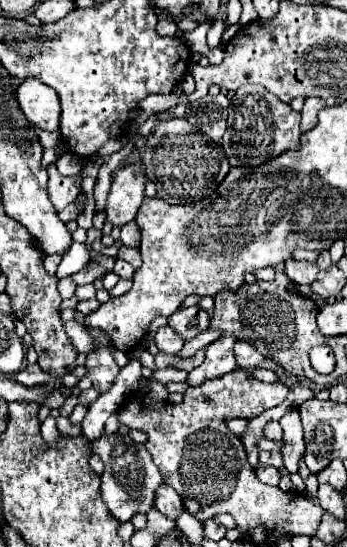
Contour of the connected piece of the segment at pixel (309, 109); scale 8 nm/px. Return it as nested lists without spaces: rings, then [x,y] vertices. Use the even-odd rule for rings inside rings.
[[[308,97],[306,103],[304,103],[304,109],[302,109],[302,123],[300,123],[300,129],[302,131],[310,131],[316,127],[318,123],[318,111],[326,105],[324,99],[318,99],[318,97]]]

